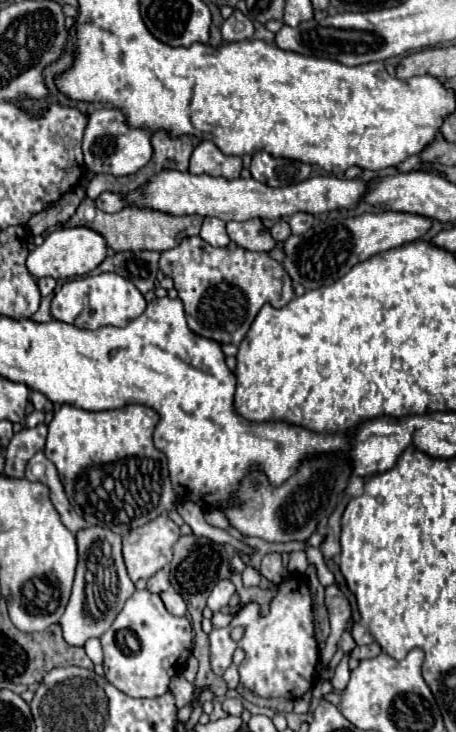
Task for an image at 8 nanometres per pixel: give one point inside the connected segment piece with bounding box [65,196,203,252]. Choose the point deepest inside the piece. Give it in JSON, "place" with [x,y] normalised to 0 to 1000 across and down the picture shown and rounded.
{"place":[294,311]}

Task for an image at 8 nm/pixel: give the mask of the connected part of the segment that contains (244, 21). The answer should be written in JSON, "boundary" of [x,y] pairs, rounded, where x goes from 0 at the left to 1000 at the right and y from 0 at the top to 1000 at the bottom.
{"boundary":[[[515,14],[511,22],[489,30],[485,46],[489,46],[489,55],[493,55],[493,57],[550,55],[550,52],[555,52],[555,30],[550,30],[542,22],[533,22],[529,16]]]}

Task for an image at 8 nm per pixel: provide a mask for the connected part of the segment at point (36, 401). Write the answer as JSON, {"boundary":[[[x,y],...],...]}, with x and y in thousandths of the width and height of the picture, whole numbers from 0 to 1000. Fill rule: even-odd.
{"boundary":[[[68,533],[68,549],[72,549],[77,560],[90,560],[90,563],[112,563],[116,560],[116,552],[81,533]]]}

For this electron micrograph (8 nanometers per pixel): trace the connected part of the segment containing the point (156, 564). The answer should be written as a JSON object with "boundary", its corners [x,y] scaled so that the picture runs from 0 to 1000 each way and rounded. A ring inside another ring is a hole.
{"boundary":[[[349,705],[340,710],[331,710],[327,716],[287,724],[274,735],[270,735],[270,762],[274,762],[274,773],[279,773],[279,784],[292,795],[307,791],[322,792],[331,790],[344,779],[362,776],[375,768],[379,760],[379,743],[393,738],[397,727],[393,719],[371,708],[371,705]]]}

